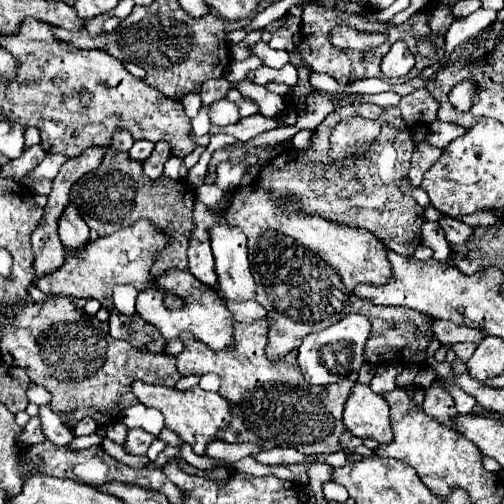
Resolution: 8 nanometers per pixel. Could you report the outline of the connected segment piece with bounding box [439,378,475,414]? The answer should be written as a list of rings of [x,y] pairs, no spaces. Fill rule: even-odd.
[[[439,378],[439,382],[441,382],[441,384],[449,390],[449,394],[453,396],[457,412],[459,412],[459,414],[471,414],[471,410],[473,410],[473,406],[475,406],[475,398],[469,396],[469,394],[465,394],[463,390],[459,390],[457,386],[453,386],[451,382],[447,382],[447,380],[443,380],[443,378]]]

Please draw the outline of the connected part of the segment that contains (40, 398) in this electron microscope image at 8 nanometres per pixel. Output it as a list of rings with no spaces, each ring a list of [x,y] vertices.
[[[29,384],[27,398],[35,404],[49,404],[49,392],[43,386],[37,386],[37,384]]]

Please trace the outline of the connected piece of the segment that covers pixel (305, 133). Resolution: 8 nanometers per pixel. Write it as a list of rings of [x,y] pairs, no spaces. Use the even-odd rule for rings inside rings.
[[[299,130],[293,138],[291,138],[291,144],[293,144],[293,148],[305,148],[305,146],[309,146],[309,140],[311,140],[311,136],[313,136],[313,130]]]

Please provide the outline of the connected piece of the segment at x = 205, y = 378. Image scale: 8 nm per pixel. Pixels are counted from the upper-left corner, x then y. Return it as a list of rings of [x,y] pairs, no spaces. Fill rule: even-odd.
[[[207,373],[200,377],[199,387],[205,391],[218,392],[220,388],[220,378],[214,373]]]

